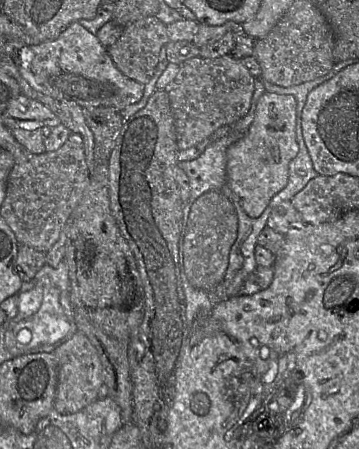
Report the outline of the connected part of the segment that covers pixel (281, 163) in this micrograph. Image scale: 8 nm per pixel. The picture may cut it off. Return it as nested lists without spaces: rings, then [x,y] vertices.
[[[265,92],[258,100],[253,121],[248,130],[226,150],[226,176],[231,191],[239,198],[244,212],[250,218],[259,217],[272,197],[280,192],[288,181],[290,161],[297,155],[296,142],[297,102],[292,95]]]

